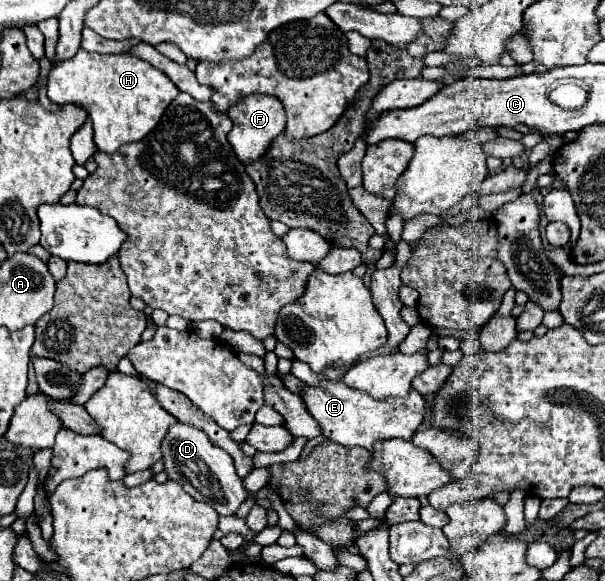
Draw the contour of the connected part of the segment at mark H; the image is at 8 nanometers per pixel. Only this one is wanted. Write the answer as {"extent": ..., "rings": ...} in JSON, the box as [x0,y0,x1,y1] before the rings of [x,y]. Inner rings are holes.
{"extent":[47,50,179,154],"rings":[[[79,50],[71,60],[59,62],[49,72],[47,96],[51,102],[81,106],[93,120],[97,150],[113,154],[119,146],[139,142],[161,120],[165,108],[179,94],[179,88],[151,64],[129,54],[95,54]]]}

